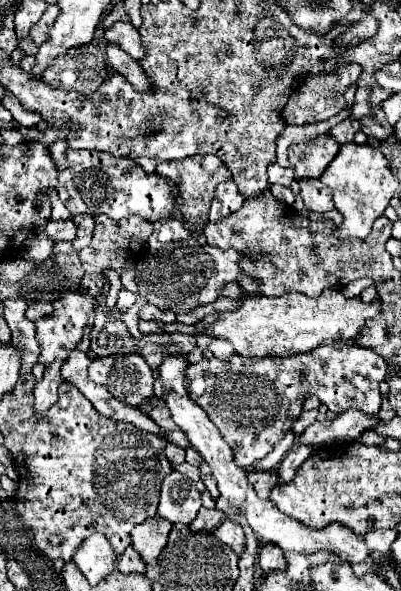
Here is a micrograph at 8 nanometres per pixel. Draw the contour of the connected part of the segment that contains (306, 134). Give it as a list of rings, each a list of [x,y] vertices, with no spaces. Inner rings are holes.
[[[354,84],[345,91],[344,96],[348,105],[344,110],[340,111],[338,115],[335,115],[325,121],[302,126],[287,125],[285,130],[277,139],[277,163],[283,168],[288,167],[288,147],[290,147],[290,145],[305,143],[316,138],[320,134],[325,134],[338,123],[348,118],[354,104],[356,90],[357,84]]]

